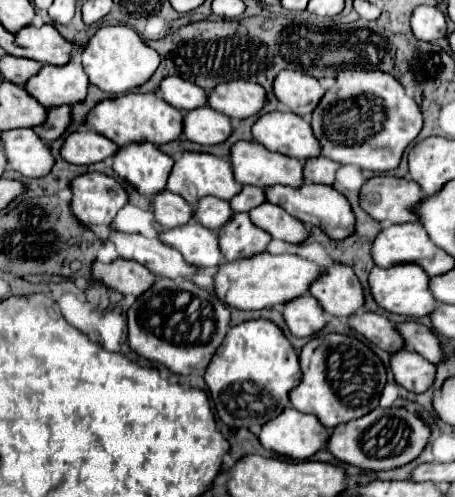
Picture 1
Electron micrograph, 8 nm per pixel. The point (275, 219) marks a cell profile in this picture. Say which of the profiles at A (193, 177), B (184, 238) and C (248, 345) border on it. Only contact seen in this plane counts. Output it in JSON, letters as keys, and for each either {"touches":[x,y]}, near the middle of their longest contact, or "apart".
{"A":"apart","B":"apart","C":"apart"}

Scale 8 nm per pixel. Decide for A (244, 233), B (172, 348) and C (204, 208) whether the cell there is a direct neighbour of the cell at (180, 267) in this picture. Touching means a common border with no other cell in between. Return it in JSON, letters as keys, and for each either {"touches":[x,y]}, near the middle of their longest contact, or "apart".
{"A":"apart","B":{"touches":[174,278]},"C":"apart"}

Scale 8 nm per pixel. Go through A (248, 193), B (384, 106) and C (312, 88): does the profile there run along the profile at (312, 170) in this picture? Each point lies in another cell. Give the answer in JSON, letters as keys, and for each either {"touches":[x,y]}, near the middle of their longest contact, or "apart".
{"A":"apart","B":{"touches":[331,159]},"C":"apart"}

